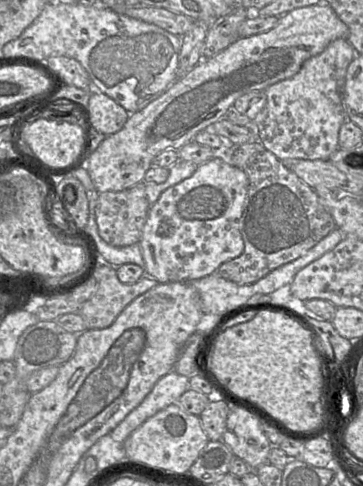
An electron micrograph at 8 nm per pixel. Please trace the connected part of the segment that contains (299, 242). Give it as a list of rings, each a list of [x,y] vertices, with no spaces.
[[[226,141],[224,148],[216,151],[220,151],[220,159],[241,169],[249,180],[245,208],[241,217],[244,251],[240,256],[223,263],[216,272],[219,276],[239,285],[255,283],[274,269],[304,255],[337,228],[331,214],[320,203],[317,192],[289,170],[280,159],[268,151],[260,142],[234,144]]]

